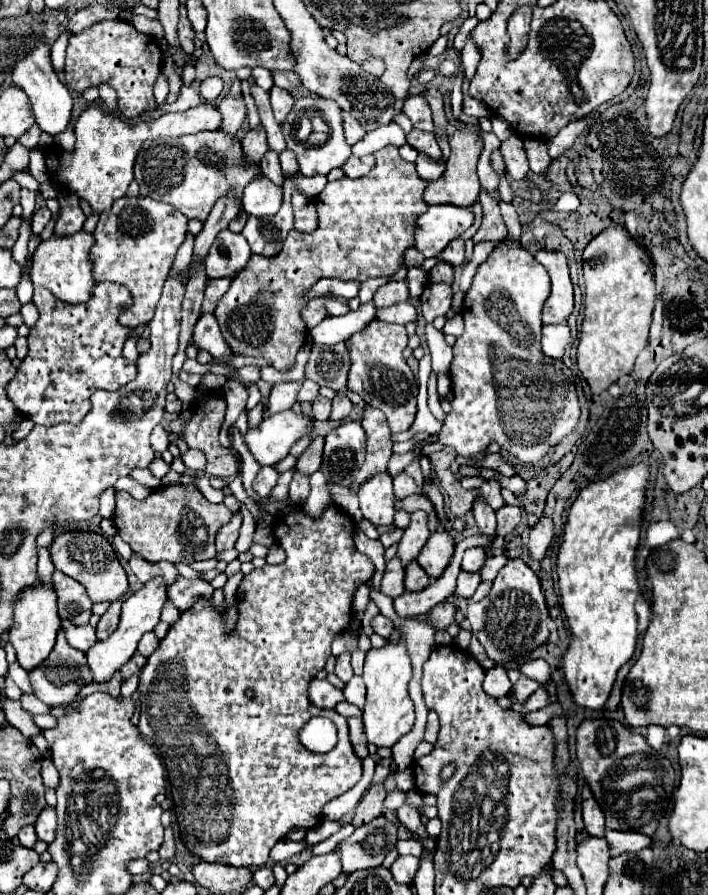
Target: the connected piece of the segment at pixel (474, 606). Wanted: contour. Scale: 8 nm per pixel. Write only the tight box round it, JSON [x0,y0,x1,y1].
[467,558,549,664]

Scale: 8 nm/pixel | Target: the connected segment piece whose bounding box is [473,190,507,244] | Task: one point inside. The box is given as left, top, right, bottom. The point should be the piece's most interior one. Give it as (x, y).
(492, 228)

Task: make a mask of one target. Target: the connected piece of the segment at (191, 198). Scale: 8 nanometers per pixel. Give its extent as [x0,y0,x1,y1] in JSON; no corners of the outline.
[135,130,261,222]

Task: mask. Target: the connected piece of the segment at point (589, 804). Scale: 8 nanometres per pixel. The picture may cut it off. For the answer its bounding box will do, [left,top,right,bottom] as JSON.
[581,784,605,836]

